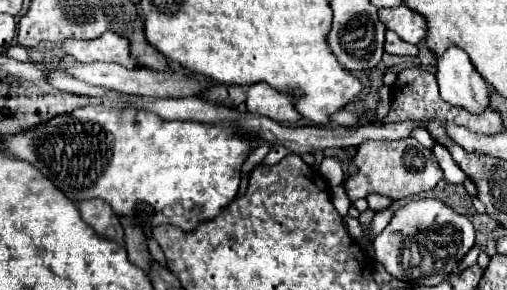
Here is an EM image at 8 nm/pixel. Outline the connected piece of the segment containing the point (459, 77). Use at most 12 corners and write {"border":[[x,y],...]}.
{"border":[[461,48],[437,58],[441,98],[471,114],[491,88]]}

